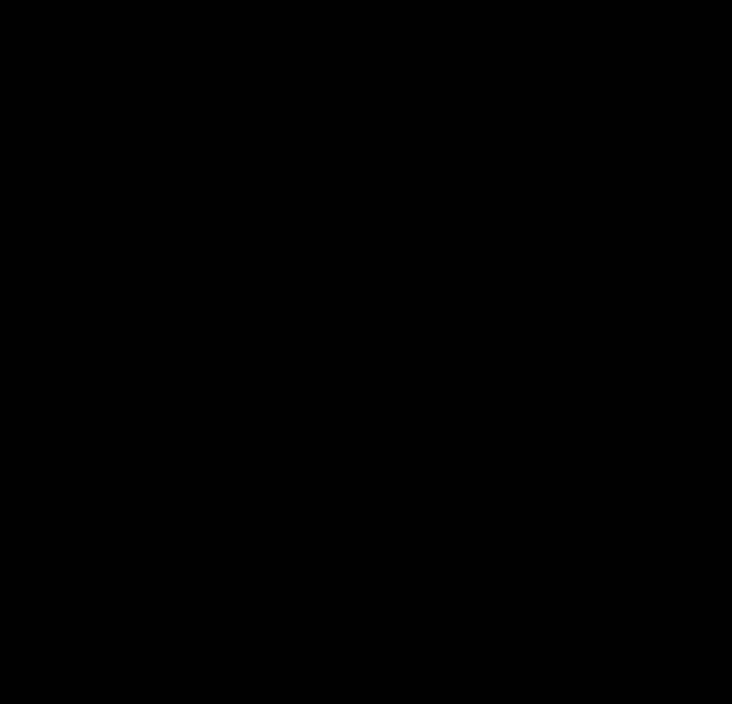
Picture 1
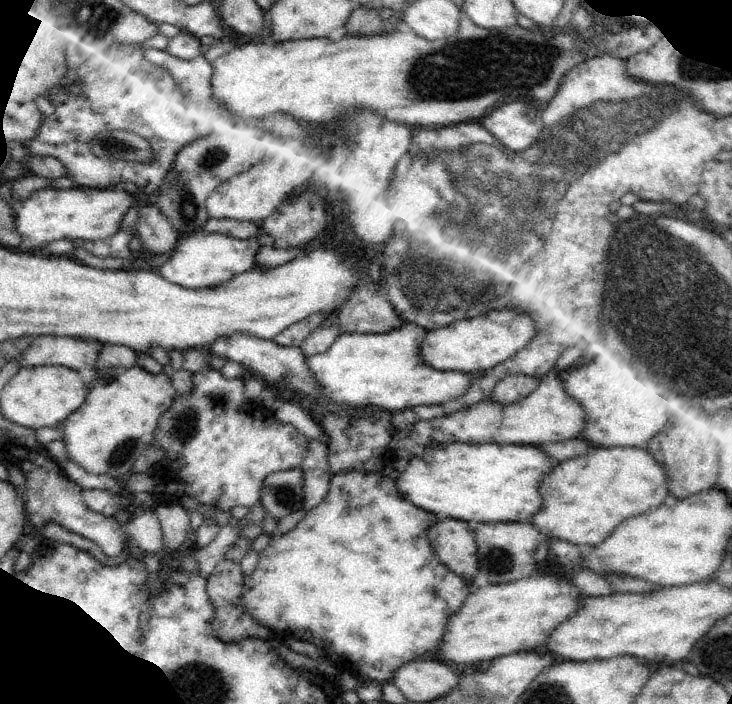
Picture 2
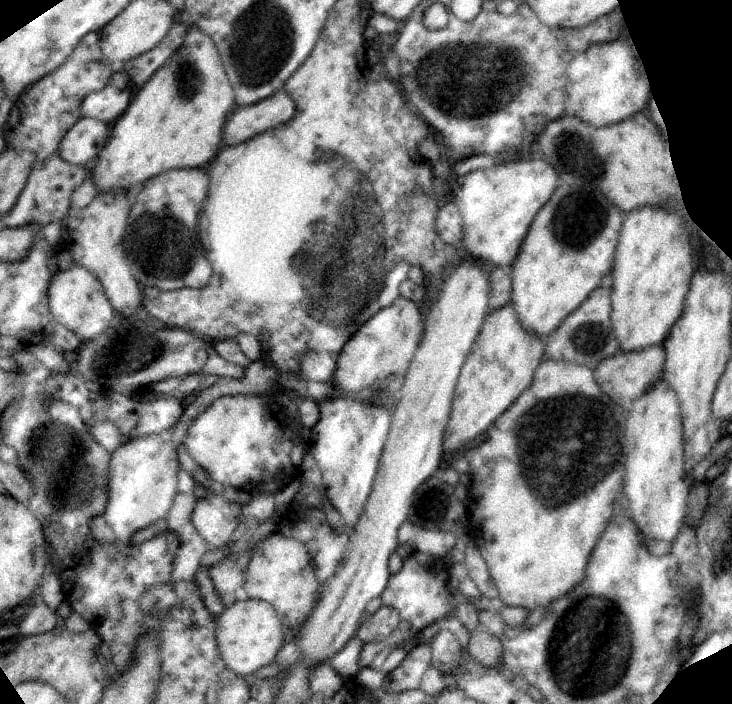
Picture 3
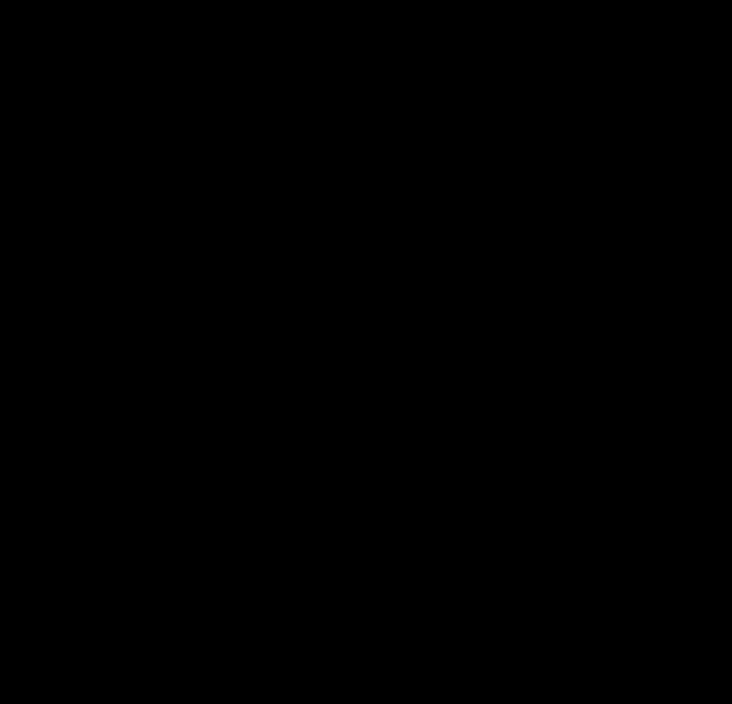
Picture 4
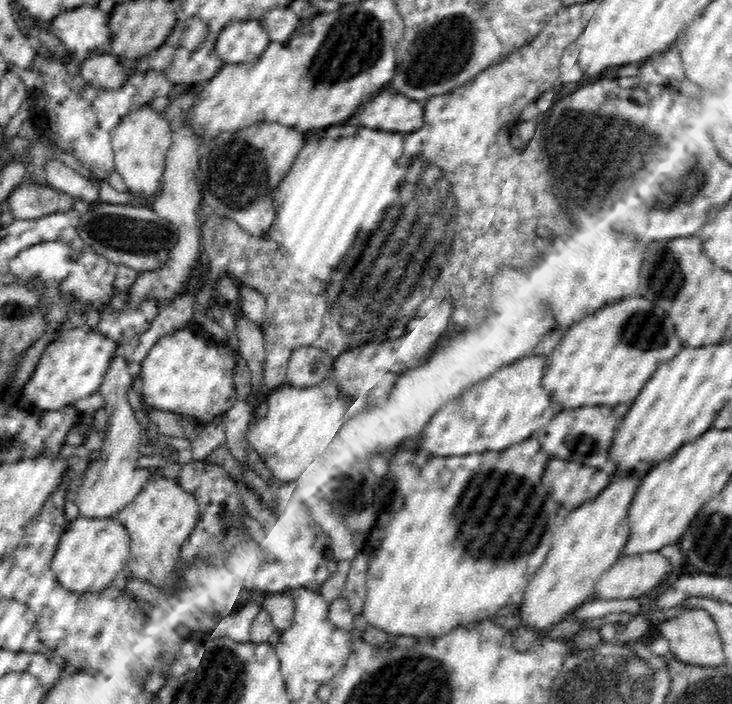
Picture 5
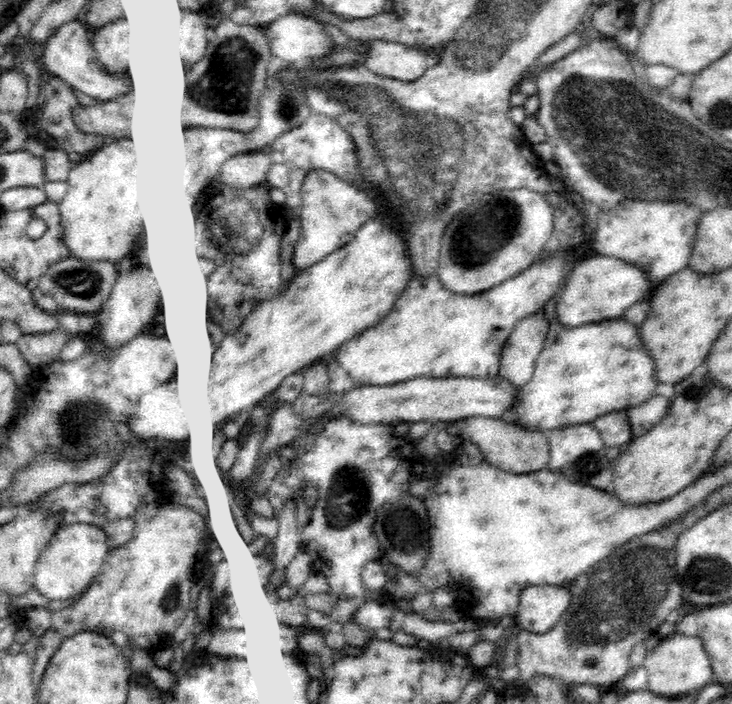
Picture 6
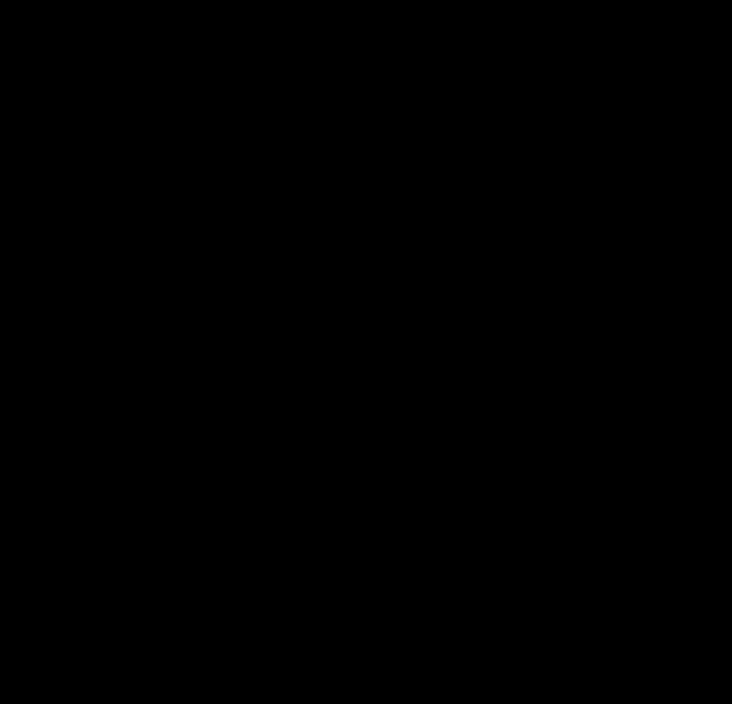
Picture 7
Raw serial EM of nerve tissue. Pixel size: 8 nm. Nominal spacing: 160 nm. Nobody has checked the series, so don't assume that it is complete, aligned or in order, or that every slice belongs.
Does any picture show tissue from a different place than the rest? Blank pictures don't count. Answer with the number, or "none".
none

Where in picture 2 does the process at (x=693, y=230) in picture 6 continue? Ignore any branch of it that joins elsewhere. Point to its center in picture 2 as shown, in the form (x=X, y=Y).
(x=626, y=407)

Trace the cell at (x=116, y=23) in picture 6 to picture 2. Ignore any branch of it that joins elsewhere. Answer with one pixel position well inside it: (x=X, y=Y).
(x=316, y=6)

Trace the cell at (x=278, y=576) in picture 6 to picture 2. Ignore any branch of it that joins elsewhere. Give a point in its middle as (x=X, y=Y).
(x=146, y=531)

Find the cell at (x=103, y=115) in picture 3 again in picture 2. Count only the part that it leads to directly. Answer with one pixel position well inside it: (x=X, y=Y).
(x=487, y=6)

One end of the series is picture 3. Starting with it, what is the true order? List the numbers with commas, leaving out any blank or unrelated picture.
3, 5, 2, 6

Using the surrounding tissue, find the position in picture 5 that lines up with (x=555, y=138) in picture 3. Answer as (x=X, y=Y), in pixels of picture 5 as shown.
(x=656, y=258)

